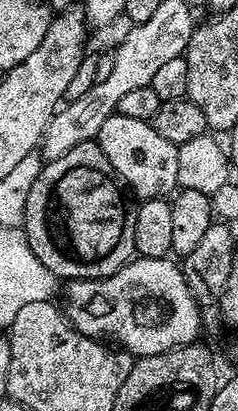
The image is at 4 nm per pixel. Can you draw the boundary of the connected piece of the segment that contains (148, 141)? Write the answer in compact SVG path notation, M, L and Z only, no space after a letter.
M114 113L107 117L107 121L103 121L103 129L97 134L95 142L103 149L107 161L111 161L118 180L132 194L134 191L138 200L163 199L178 190L178 144L167 141L167 137L162 137L160 133L155 133L152 122L135 121L135 117L123 117Z

